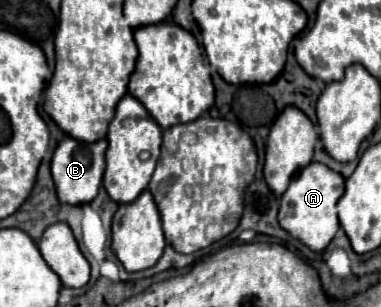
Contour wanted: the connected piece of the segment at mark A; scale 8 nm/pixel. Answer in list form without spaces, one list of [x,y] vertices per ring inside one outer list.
[[[311,162],[303,172],[299,172],[285,194],[281,196],[281,208],[279,208],[279,226],[287,230],[293,238],[303,242],[313,252],[323,252],[329,242],[333,240],[335,232],[339,230],[339,218],[337,218],[337,202],[345,192],[345,178],[325,164]]]

